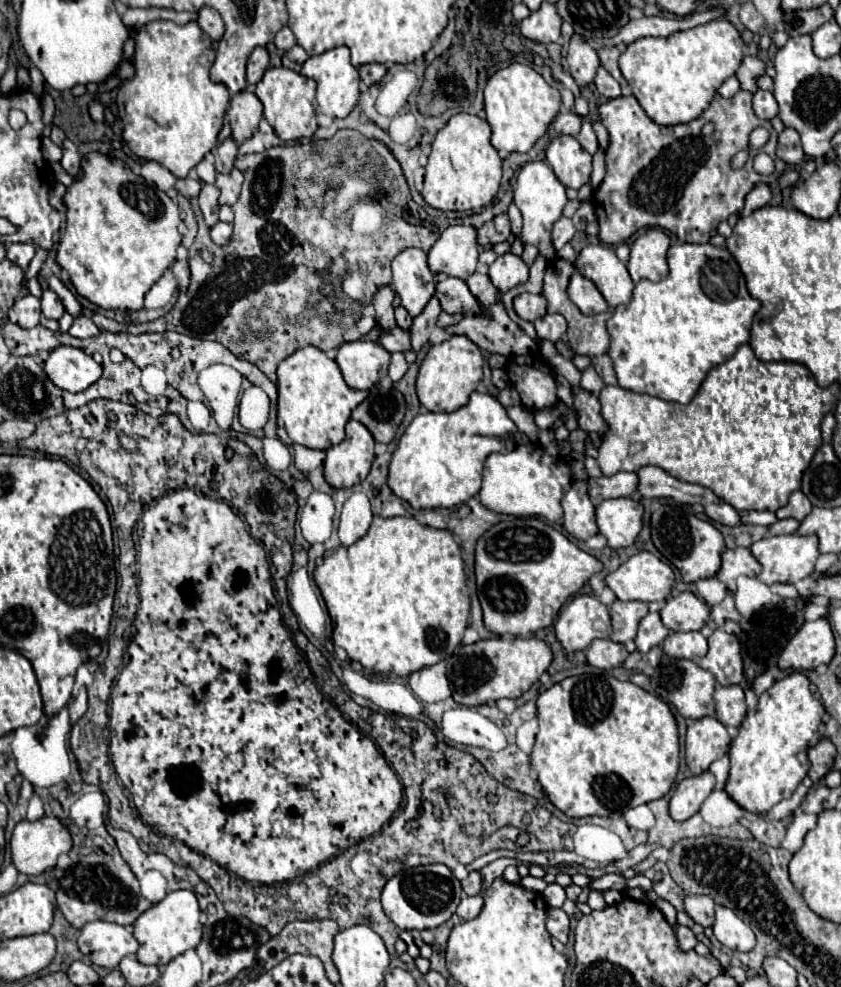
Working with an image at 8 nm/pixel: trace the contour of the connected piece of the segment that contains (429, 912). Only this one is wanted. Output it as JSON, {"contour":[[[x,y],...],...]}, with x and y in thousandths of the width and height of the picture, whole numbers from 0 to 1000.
{"contour":[[[512,875],[512,877],[498,877],[486,883],[474,883],[467,890],[460,892],[453,916],[458,926],[477,940],[477,942],[515,942],[529,932],[534,932],[548,912],[548,896],[536,886],[536,881],[529,875]]]}

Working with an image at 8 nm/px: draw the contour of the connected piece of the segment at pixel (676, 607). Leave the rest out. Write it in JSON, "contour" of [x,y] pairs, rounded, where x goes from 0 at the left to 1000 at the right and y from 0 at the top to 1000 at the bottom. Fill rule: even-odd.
{"contour":[[[824,600],[795,606],[784,622],[795,638],[834,638],[843,630],[843,614]]]}

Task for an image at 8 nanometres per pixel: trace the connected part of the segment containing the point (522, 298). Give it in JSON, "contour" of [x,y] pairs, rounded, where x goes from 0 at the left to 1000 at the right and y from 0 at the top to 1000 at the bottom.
{"contour":[[[617,298],[612,302],[612,316],[622,324],[639,324],[650,316],[650,304],[643,298]]]}

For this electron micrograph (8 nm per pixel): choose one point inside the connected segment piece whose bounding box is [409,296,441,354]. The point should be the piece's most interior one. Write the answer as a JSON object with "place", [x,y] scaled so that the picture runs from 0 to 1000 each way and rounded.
{"place":[503,328]}

